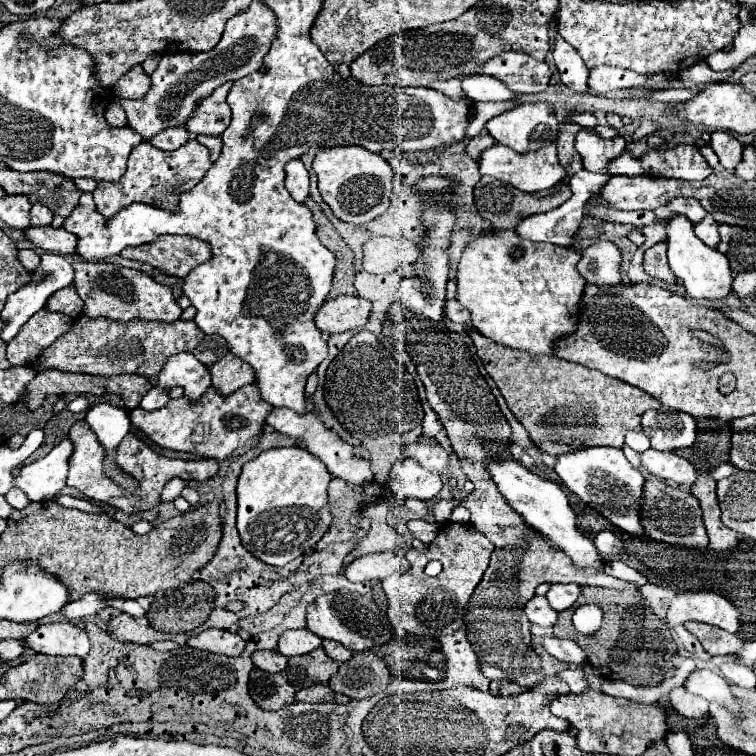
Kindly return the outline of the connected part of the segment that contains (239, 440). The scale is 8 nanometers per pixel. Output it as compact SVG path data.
M244 385L232 397L220 397L216 389L208 389L204 401L198 401L196 405L188 405L188 401L180 397L158 411L144 411L142 407L136 407L130 411L130 419L136 429L144 431L156 445L164 449L224 461L244 455L248 449L258 445L264 421L272 409L272 405L262 401L256 385Z

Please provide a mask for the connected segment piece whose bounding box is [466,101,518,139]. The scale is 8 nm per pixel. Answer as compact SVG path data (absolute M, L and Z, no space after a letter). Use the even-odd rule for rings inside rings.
M506 101L498 103L476 103L474 105L474 111L472 111L472 125L468 129L468 137L474 137L478 135L482 129L484 129L484 123L494 117L496 113L502 113L502 111L510 110L518 105L515 101Z

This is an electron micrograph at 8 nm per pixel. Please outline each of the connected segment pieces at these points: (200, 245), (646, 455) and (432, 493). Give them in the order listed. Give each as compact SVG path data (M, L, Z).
M160 235L156 241L126 247L124 257L148 263L174 277L186 277L190 269L208 259L210 243L190 235Z
M648 449L640 453L640 465L650 473L666 481L674 481L676 485L692 485L698 479L694 465L674 453L664 453L656 449Z
M396 461L396 465L390 471L388 477L390 487L410 499L422 499L422 501L432 501L438 497L442 489L442 479L436 473L428 473L416 461Z

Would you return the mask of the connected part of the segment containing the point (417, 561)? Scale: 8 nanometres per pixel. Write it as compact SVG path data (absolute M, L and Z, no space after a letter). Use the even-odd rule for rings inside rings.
M446 523L442 525L436 539L430 543L428 553L420 553L416 549L410 549L406 553L406 559L410 561L410 571L402 575L392 575L384 579L382 587L386 591L388 602L387 615L392 621L394 635L397 639L408 633L420 635L420 637L434 637L440 639L442 635L452 635L460 627L464 627L464 613L466 605L478 587L492 553L494 545L490 539L474 529L474 525L458 525L458 523ZM428 561L440 561L442 573L436 577L428 577L424 573L424 567Z

